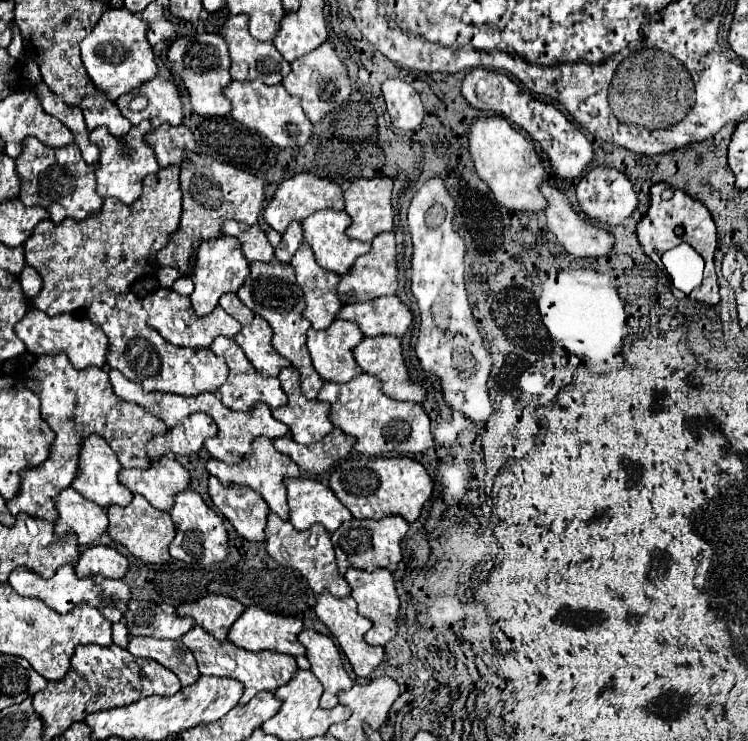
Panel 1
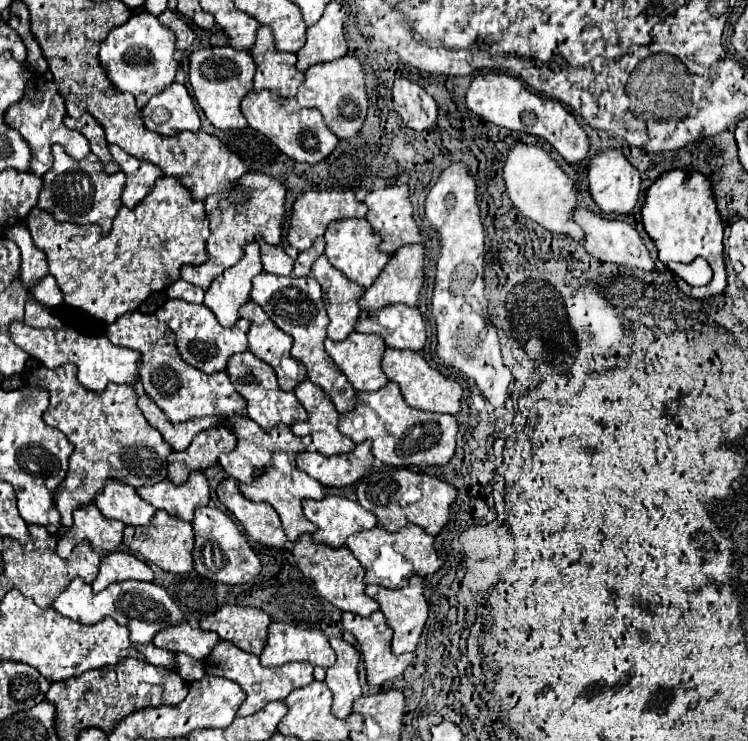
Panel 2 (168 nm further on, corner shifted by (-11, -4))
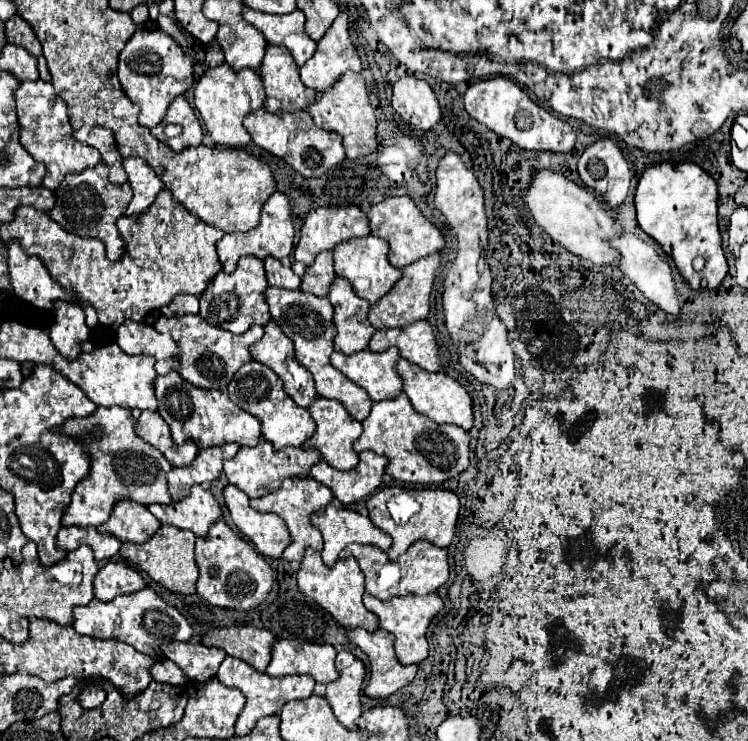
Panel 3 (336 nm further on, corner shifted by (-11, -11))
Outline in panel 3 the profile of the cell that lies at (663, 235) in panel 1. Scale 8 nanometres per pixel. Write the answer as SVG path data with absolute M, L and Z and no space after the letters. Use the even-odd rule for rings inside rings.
M660 163L644 171L636 187L636 213L638 223L646 235L650 235L664 253L674 261L678 273L690 285L690 289L718 289L728 275L728 263L722 251L718 217L716 217L718 185L696 163ZM702 255L706 265L702 271L692 267L694 257Z

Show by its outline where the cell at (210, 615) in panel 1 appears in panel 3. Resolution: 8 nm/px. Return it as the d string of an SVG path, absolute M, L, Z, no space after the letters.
M232 625L232 627L214 627L204 637L206 647L220 647L230 657L238 657L250 663L256 671L266 671L270 663L270 647L276 637L254 625Z

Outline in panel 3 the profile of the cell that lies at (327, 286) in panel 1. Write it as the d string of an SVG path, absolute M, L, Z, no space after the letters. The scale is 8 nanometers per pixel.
M334 277L328 299L334 307L334 349L344 355L366 349L374 333L374 327L366 317L370 305L352 291L352 285L344 277Z

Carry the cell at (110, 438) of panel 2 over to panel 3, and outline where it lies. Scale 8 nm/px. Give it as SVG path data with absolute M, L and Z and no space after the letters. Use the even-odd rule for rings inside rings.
M98 407L88 417L70 417L60 427L54 427L56 433L64 433L76 439L78 443L82 443L84 451L92 455L90 473L76 485L72 493L72 501L66 507L62 525L98 527L110 517L112 505L120 499L132 499L142 505L172 503L166 485L166 473L172 469L172 465L156 447L140 439L134 427L136 427L136 419L132 417L132 411L128 411L128 407ZM112 455L114 455L114 465L112 465Z

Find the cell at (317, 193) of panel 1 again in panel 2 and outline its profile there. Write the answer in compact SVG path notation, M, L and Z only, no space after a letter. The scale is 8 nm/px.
M334 190L304 192L294 202L294 210L292 210L292 218L290 218L290 230L288 230L288 242L290 242L290 246L304 252L314 244L316 238L324 236L330 222L344 220L344 218L364 218L366 212L368 212L366 204L358 202L354 192L350 192L350 190L346 190L346 192L344 190L340 190L340 192L334 192Z

